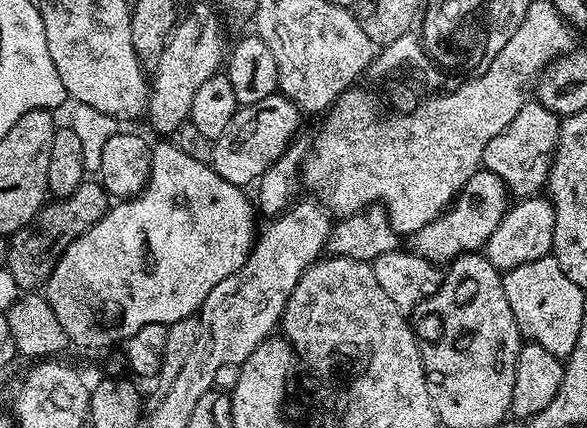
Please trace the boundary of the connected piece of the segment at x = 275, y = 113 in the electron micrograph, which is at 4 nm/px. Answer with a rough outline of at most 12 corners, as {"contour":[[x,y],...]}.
{"contour":[[282,93],[240,107],[211,167],[254,184],[296,142],[301,112]]}

